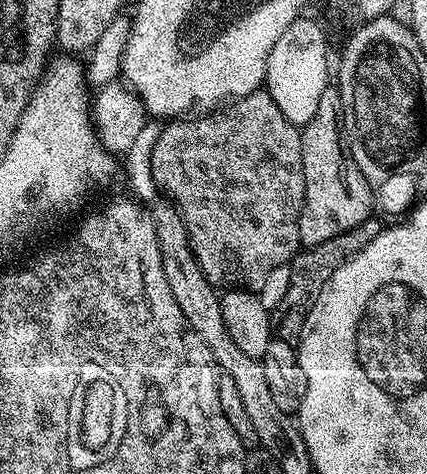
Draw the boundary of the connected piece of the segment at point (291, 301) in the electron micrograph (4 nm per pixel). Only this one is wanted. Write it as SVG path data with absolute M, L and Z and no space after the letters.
M373 216L362 220L362 224L350 228L350 232L342 232L342 236L334 236L322 244L305 246L292 259L290 288L286 288L286 296L282 296L282 304L278 304L276 309L271 311L272 333L279 341L299 343L302 328L306 324L306 316L310 312L314 300L318 300L318 292L322 292L322 284L326 284L330 280L330 276L334 276L334 272L338 272L338 268L342 268L342 264L346 264L354 256L358 256L358 252L362 252L362 248L366 248L366 244L370 244L370 240L374 240L386 229L385 223L380 223L378 218Z

